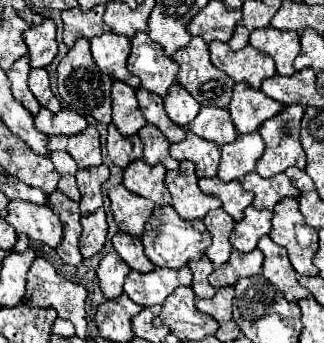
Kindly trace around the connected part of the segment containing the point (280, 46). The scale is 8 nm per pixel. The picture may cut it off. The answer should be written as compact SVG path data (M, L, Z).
M273 26L263 30L253 30L249 44L263 54L269 54L277 64L277 74L291 76L295 74L293 60L299 54L299 34L277 30Z

